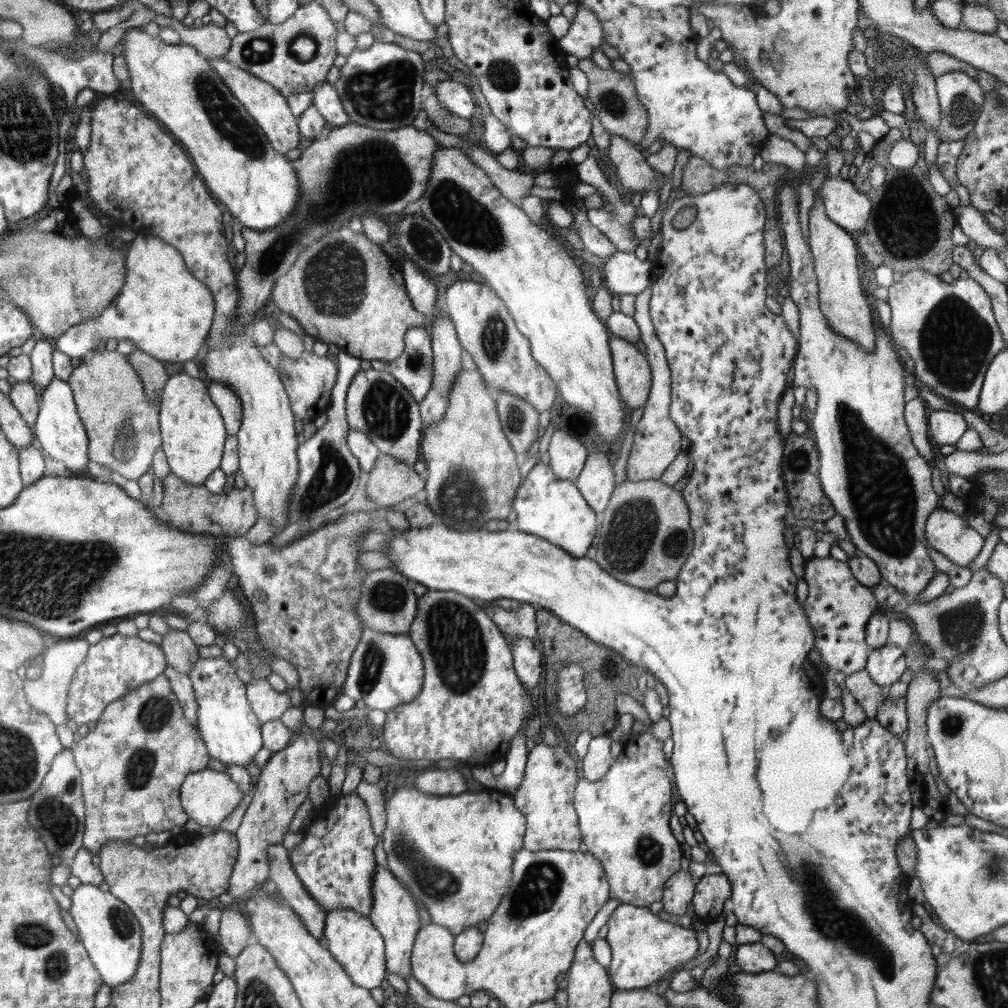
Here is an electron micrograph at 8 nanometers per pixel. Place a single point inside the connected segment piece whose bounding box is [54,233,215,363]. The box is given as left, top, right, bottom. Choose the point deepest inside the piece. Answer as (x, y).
(163, 309)

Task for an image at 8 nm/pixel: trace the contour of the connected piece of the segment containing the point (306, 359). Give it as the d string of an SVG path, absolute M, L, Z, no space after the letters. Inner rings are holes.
M276 344L269 346L256 346L264 361L276 370L280 381L284 383L284 390L289 396L290 406L296 420L302 424L312 423L320 414L326 413L330 408L332 387L337 382L337 365L327 356L318 356L315 353L304 351L297 360L284 355Z

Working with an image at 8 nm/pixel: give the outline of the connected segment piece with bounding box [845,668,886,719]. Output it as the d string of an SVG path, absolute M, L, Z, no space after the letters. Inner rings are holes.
M865 668L845 677L845 689L854 696L868 719L876 718L876 711L886 695L886 689L872 680Z

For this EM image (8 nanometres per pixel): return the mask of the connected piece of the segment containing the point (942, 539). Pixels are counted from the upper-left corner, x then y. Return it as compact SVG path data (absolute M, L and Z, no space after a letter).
M944 507L934 509L928 516L925 536L928 545L962 568L972 564L985 543L985 538L966 520Z

